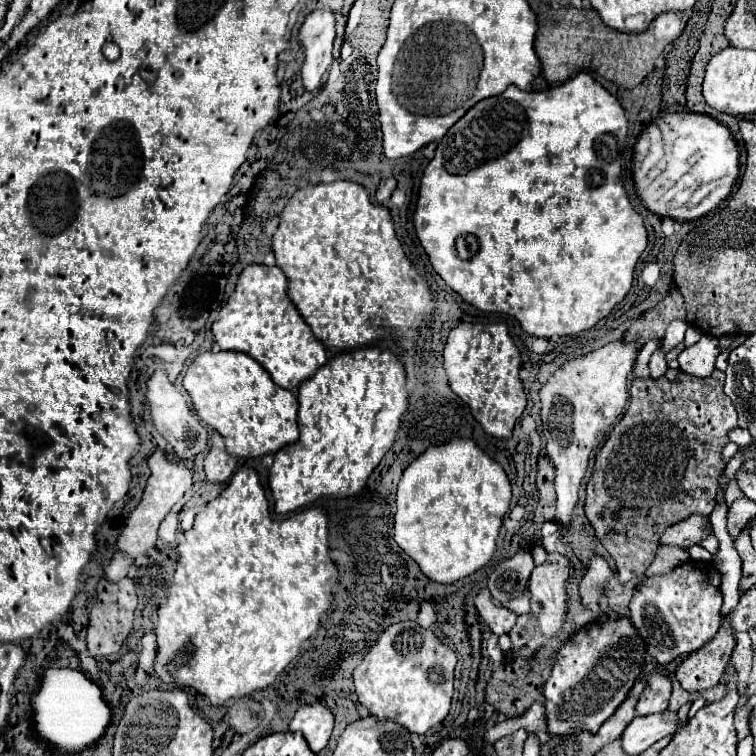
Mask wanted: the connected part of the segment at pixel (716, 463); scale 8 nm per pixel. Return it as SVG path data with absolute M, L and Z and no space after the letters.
M717 369L707 379L681 373L675 383L669 383L665 377L631 381L629 409L613 427L605 445L597 451L585 497L585 515L597 539L615 559L621 583L629 583L645 573L659 547L659 537L667 527L691 515L711 515L717 477L725 467L721 449L729 443L729 433L737 427L737 409L731 399L727 399L723 383L725 373Z

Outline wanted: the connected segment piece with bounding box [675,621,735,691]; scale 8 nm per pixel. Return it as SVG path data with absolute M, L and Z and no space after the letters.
M721 621L717 635L707 645L685 657L677 667L675 677L679 679L681 687L687 691L705 691L715 687L725 675L733 647L735 637L731 635L727 623Z

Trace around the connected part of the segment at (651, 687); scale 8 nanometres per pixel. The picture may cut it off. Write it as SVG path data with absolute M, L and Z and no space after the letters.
M653 671L649 675L647 687L643 689L635 713L645 717L645 715L655 715L667 711L669 705L669 695L671 695L671 681L663 675L663 671Z

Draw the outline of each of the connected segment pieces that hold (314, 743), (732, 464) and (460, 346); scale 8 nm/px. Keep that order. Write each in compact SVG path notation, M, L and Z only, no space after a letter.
M311 703L311 705L301 705L297 709L295 717L289 723L289 729L301 731L309 749L313 753L319 753L327 745L333 733L333 725L335 725L333 713L319 703Z
M735 455L729 463L727 463L727 467L725 467L725 477L727 477L727 481L735 481L735 475L737 475L737 471L739 471L739 467L745 463L745 459L743 459L743 455Z
M459 323L451 329L445 351L443 365L449 379L449 387L471 407L473 417L481 427L499 439L511 437L515 421L525 411L525 393L519 379L521 353L513 343L505 323Z

